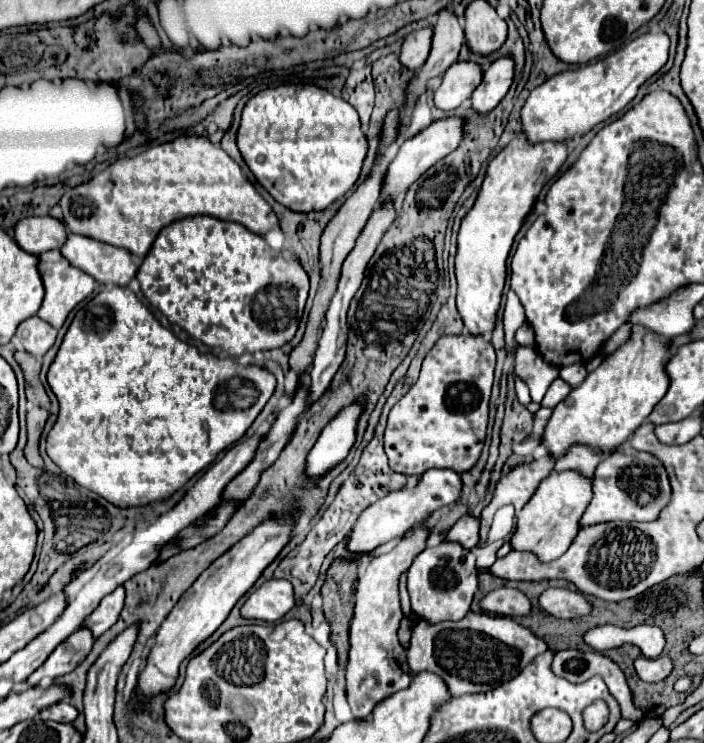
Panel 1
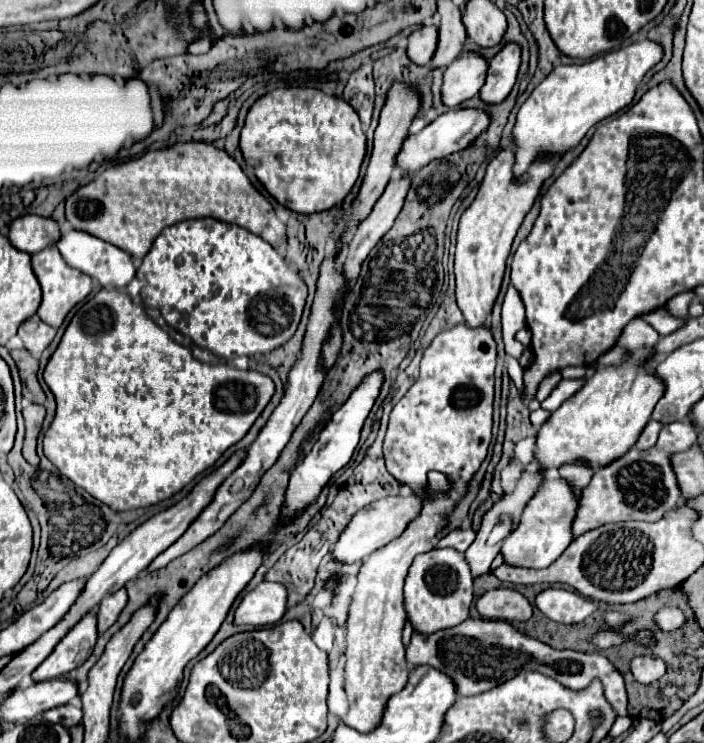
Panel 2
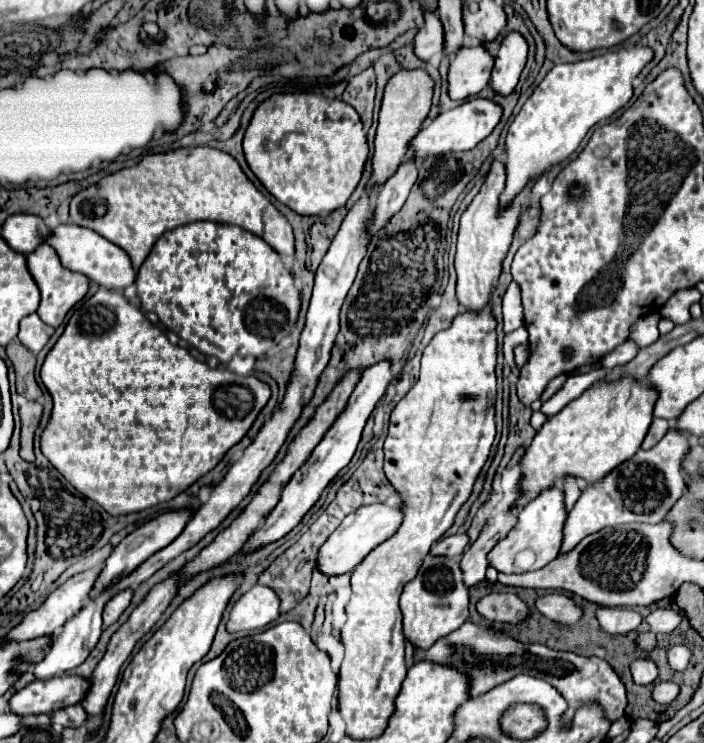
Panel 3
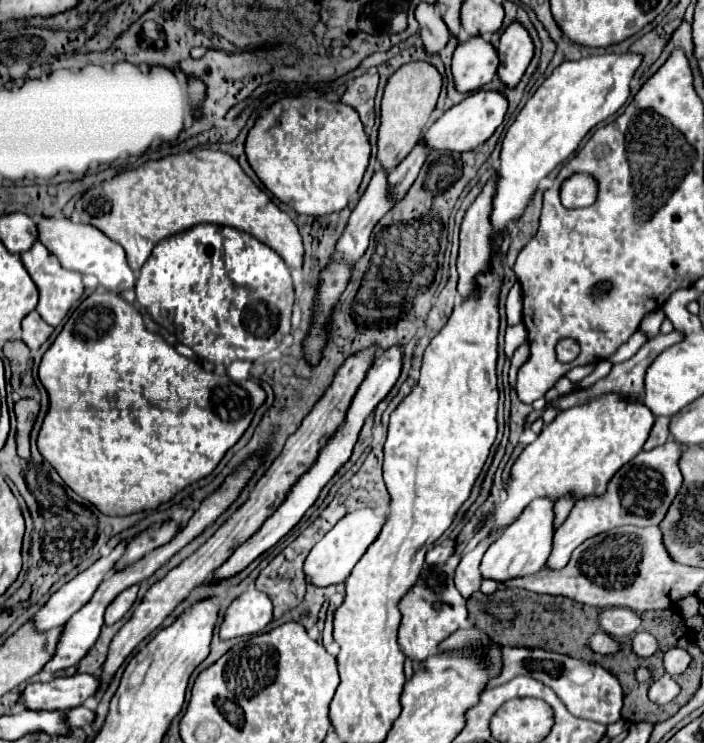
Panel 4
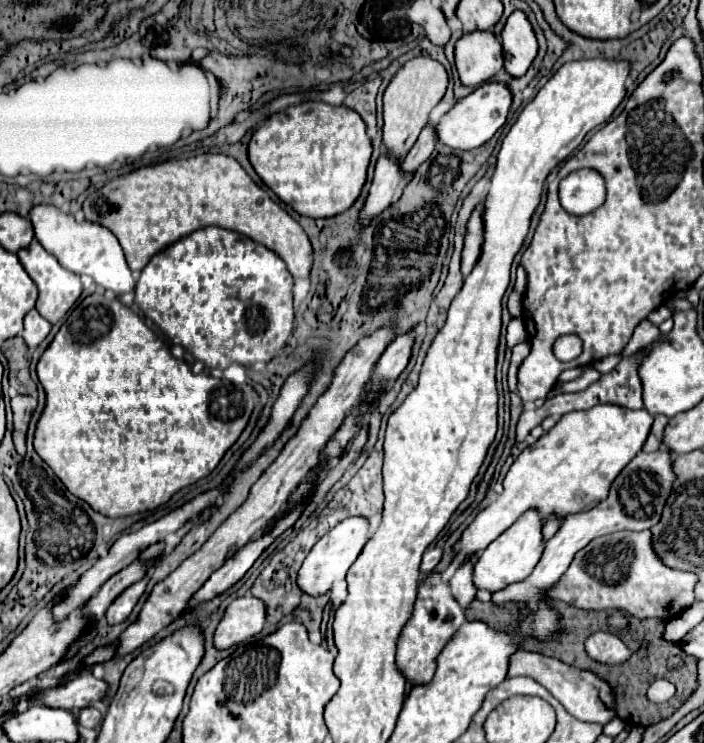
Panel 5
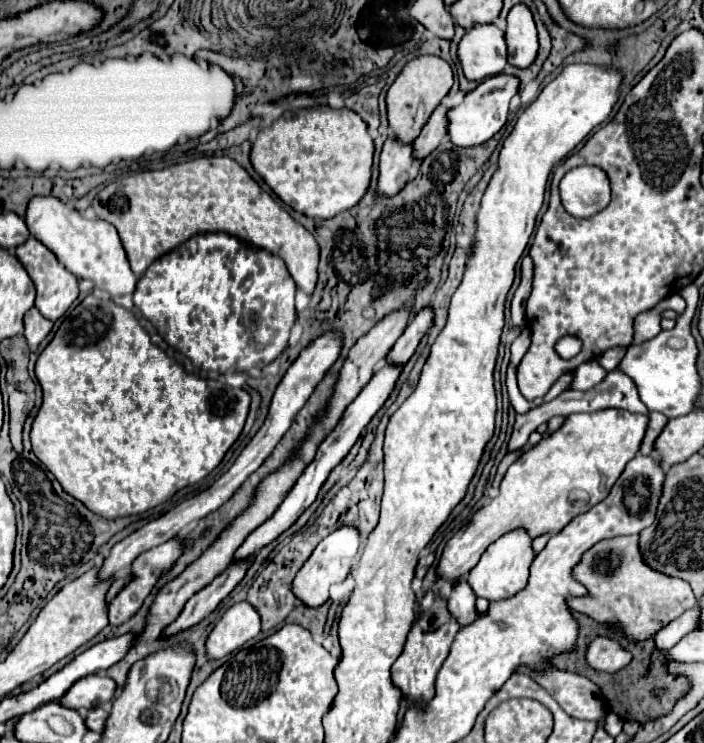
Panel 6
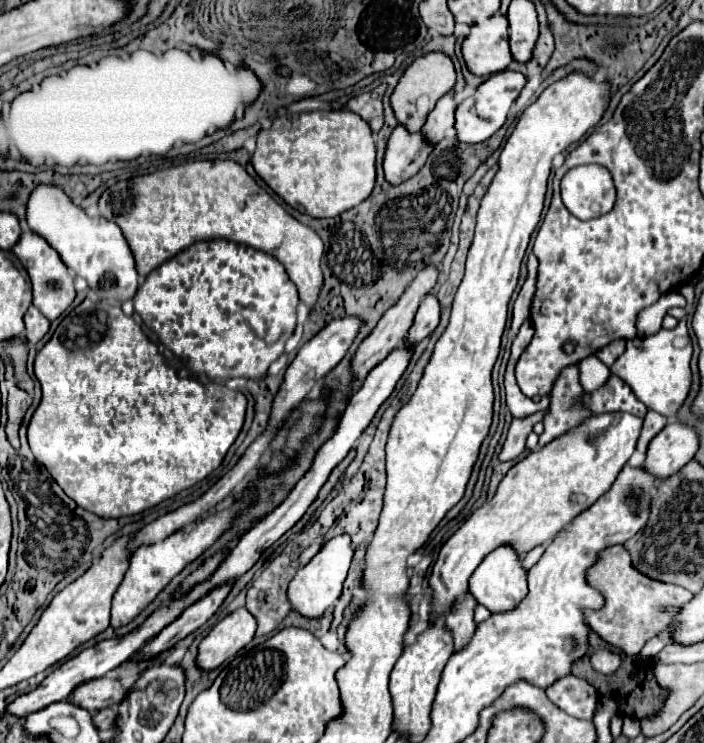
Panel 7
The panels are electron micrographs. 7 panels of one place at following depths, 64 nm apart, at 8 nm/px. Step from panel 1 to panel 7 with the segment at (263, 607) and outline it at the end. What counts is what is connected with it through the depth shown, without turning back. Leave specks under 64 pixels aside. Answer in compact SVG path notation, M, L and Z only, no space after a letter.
M246 606L226 614L198 646L198 664L204 672L238 654L256 634L256 618Z

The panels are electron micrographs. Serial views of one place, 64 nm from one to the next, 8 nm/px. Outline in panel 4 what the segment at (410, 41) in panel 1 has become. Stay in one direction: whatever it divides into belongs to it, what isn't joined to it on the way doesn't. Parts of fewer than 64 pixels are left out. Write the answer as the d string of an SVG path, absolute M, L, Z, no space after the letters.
M420 4L416 8L416 20L420 22L422 48L428 56L438 54L450 40L448 28L432 4Z

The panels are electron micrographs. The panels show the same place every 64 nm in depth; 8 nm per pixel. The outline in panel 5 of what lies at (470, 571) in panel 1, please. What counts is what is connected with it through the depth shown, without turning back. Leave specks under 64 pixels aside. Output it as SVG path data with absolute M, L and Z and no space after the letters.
M428 572L418 586L418 596L416 596L416 602L412 608L412 616L406 622L406 626L402 628L398 642L396 642L396 646L398 646L396 660L398 660L398 668L402 670L404 678L410 680L412 684L426 684L434 676L436 656L464 624L466 624L464 608L452 596L450 584L444 578L444 574Z

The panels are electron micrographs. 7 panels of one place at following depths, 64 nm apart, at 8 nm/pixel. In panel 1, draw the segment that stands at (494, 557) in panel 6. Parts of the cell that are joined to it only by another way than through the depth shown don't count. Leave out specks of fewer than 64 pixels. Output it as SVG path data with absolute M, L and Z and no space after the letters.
M578 470L552 472L540 482L534 496L524 504L518 514L516 532L510 538L512 548L536 552L542 560L554 560L562 556L580 530L580 516L592 500L592 476L584 476Z

